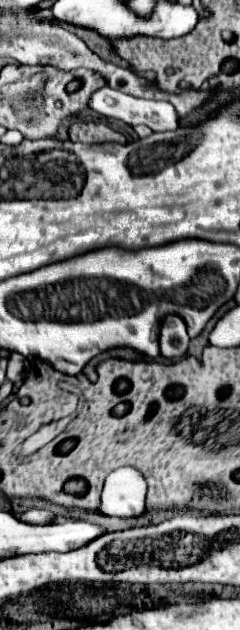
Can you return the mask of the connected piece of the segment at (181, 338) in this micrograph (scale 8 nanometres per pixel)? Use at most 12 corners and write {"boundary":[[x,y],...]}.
{"boundary":[[166,316],[160,354],[182,358],[188,352],[186,324]]}

